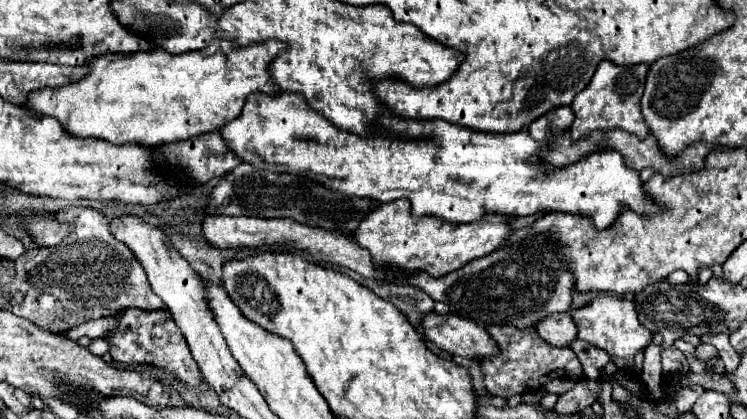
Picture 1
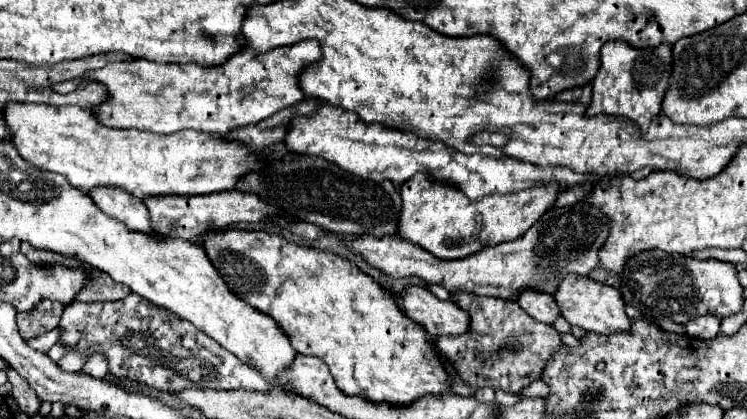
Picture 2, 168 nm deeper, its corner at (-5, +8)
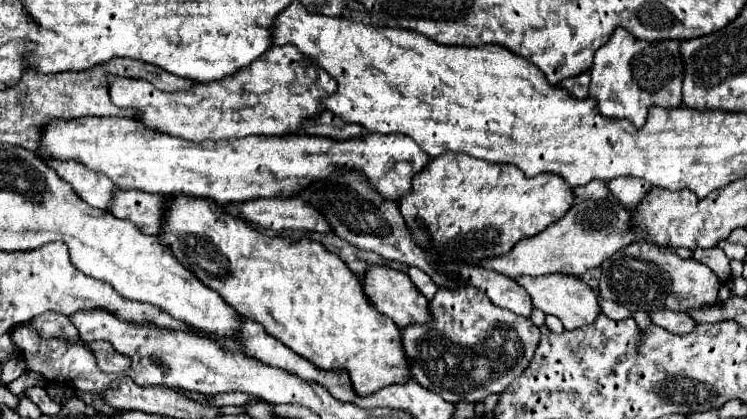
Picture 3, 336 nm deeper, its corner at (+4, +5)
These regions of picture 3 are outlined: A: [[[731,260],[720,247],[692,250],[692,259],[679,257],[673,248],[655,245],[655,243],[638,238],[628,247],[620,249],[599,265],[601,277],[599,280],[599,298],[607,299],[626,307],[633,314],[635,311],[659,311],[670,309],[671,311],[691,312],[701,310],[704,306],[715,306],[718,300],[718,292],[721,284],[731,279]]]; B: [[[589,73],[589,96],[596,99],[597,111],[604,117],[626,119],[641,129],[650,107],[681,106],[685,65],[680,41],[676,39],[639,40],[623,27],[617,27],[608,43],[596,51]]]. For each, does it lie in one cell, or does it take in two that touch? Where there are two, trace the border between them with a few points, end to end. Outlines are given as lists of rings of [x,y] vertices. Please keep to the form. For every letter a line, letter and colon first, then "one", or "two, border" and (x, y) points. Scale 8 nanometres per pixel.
A: two, border (692, 259), (694, 258), (702, 262), (721, 283)
B: one

